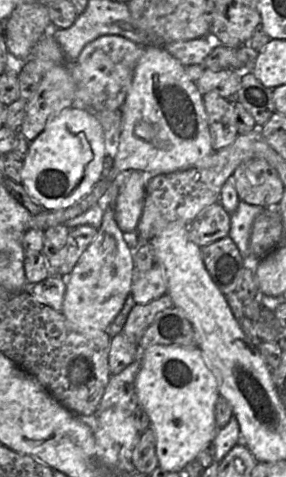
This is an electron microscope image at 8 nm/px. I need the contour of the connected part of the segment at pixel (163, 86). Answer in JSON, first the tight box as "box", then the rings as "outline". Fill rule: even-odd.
{"box":[28,47,214,231],"outline":[[[144,47],[139,59],[124,103],[119,111],[122,116],[122,129],[119,137],[117,152],[110,171],[96,183],[91,192],[79,203],[65,210],[43,210],[36,216],[31,216],[28,228],[45,231],[49,227],[63,225],[86,212],[90,207],[99,203],[99,199],[108,190],[117,176],[127,170],[138,170],[151,175],[169,174],[194,167],[200,160],[214,152],[207,114],[203,104],[203,94],[196,81],[193,81],[186,72],[185,66],[162,47]]]}

